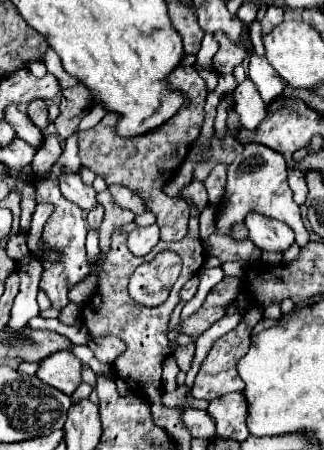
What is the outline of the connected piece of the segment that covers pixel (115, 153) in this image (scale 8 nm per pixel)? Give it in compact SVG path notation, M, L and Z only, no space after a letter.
M182 65L178 67L170 79L174 87L178 87L190 103L178 111L174 119L170 119L166 125L158 127L154 133L122 139L116 135L114 127L118 123L118 115L106 113L106 117L88 131L78 131L78 147L80 147L80 159L82 165L88 167L92 173L104 177L108 185L124 185L132 191L138 191L140 199L148 205L148 211L156 215L156 223L160 227L160 239L162 241L182 241L188 233L188 217L190 209L184 199L170 199L162 193L162 185L180 171L192 141L200 135L202 123L204 123L204 103L206 103L206 83L198 75L194 67Z

